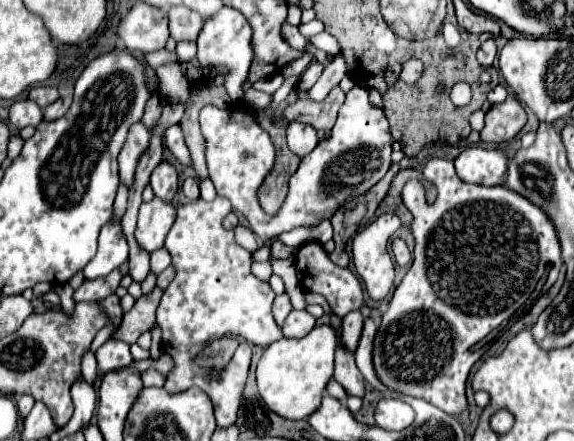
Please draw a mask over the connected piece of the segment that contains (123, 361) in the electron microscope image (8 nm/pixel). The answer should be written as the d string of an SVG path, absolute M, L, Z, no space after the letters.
M109 339L107 343L103 343L95 351L95 357L97 357L97 377L133 363L133 357L129 353L129 345L119 339Z

